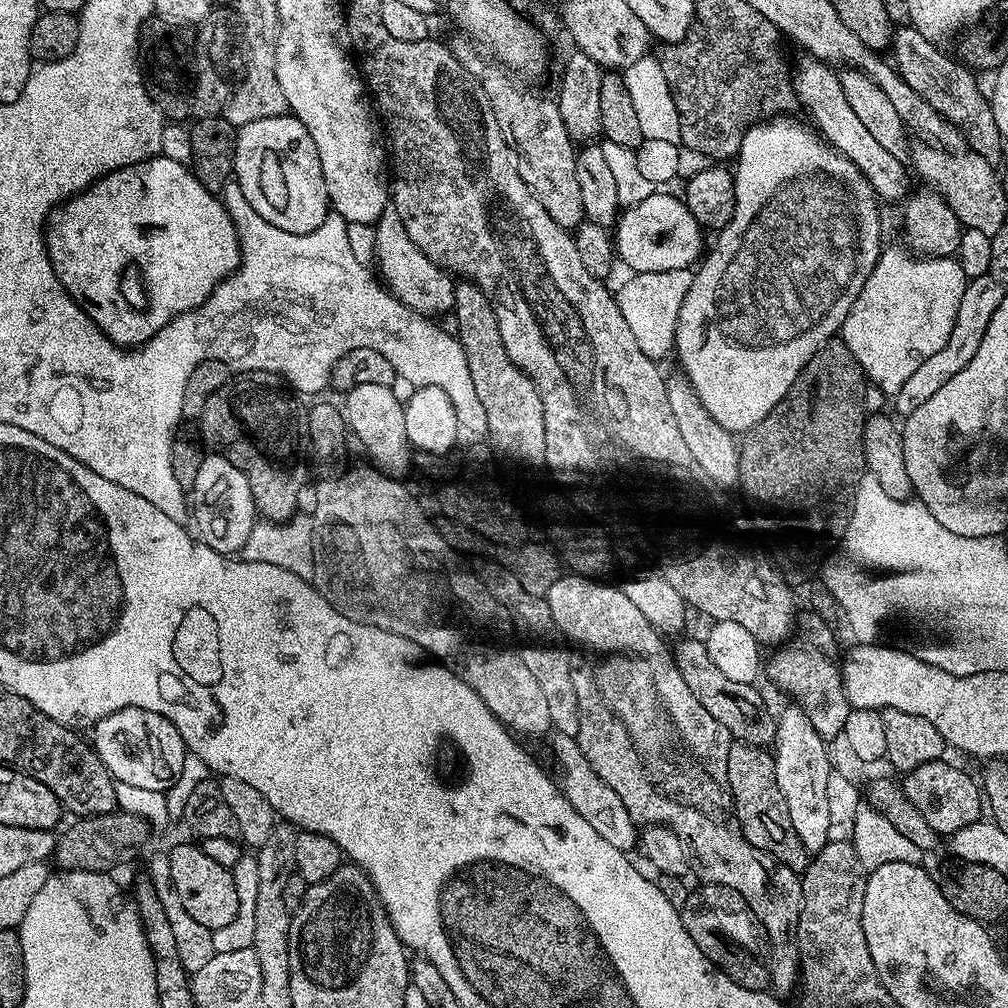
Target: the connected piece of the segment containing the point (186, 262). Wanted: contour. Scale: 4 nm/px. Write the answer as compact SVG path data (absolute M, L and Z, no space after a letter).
M161 155L152 156L148 160L119 168L113 172L107 172L101 180L96 180L83 192L65 200L55 212L49 215L46 225L46 243L48 257L54 266L54 274L58 274L58 282L62 282L64 291L72 295L72 299L80 307L81 313L87 316L89 321L117 346L129 350L143 346L147 340L154 338L154 334L158 334L158 330L162 330L162 326L169 324L181 312L189 312L202 306L202 302L206 302L206 298L210 298L212 291L227 276L232 275L240 264L240 239L225 201L217 193L206 190L206 186L202 186L202 182L198 182L198 178L192 173L189 165L170 162L170 158Z

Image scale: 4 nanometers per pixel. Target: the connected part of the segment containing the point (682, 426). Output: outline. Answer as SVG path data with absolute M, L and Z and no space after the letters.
M677 374L667 377L666 398L670 398L670 410L674 413L674 418L678 421L678 431L682 433L682 438L686 442L686 447L690 449L690 454L694 454L694 459L698 461L698 466L706 470L706 474L713 484L721 489L736 488L740 482L740 449L738 440L733 433L726 431L702 406L694 386L687 376Z

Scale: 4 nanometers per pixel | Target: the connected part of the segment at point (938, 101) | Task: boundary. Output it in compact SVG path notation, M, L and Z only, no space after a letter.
M903 27L895 29L890 53L892 52L893 57L891 56L891 59L894 61L894 67L906 82L906 86L918 90L918 94L922 94L922 98L926 98L926 102L930 102L930 106L934 106L934 110L938 110L938 114L942 114L942 118L946 118L955 128L960 129L963 133L964 143L971 151L981 155L986 162L993 166L999 165L1002 137L998 130L998 122L994 122L991 99L986 95L985 89L984 92L980 89L979 82L972 77L975 76L973 69L965 66L959 59L953 58L951 60L946 53L940 52L941 45L937 41L918 34L916 28Z

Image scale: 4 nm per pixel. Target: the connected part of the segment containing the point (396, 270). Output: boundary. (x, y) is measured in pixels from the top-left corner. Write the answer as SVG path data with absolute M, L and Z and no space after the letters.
M391 206L384 209L384 213L380 215L374 227L376 230L375 263L380 264L379 275L388 291L406 306L410 306L410 310L423 316L440 318L443 312L451 313L456 293L453 277L410 240L410 234L406 234L406 226L402 226L402 218L398 218L398 214Z

